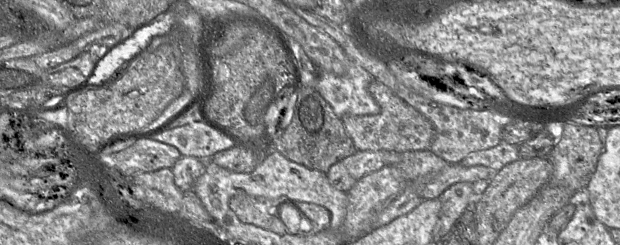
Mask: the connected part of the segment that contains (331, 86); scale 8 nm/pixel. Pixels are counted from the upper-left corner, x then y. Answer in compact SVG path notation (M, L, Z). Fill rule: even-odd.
M335 40L351 60L351 67L345 75L337 76L329 72L319 71L319 80L315 89L331 105L335 114L342 118L344 115L376 115L380 106L369 93L369 85L373 80L372 75L362 66L357 64L349 55L343 45Z

